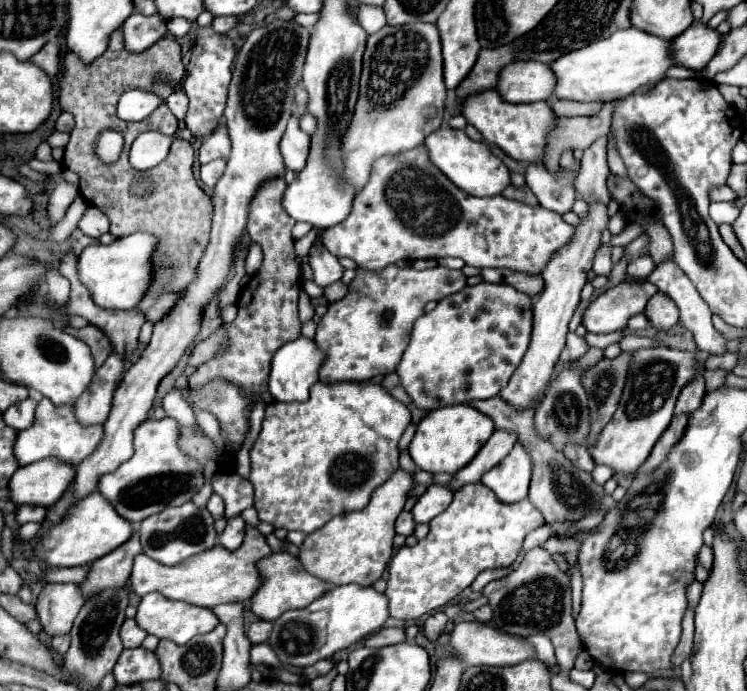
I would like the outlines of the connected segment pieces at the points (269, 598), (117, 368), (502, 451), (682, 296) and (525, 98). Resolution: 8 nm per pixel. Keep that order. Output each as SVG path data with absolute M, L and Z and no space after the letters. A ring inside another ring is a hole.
M276 552L270 554L266 558L262 558L258 562L258 572L262 578L260 588L254 592L254 596L250 598L250 610L262 618L262 620L276 620L278 616L282 616L286 610L296 610L296 608L306 608L308 602L316 600L318 596L324 594L324 590L332 588L326 582L322 582L320 578L314 578L312 574L304 572L300 562L288 554L288 552Z
M112 350L102 368L94 374L94 380L88 386L88 390L74 404L76 418L82 424L86 426L102 424L108 418L112 408L112 396L124 374L122 370L124 370L124 360L116 354L116 350Z
M496 430L492 434L492 438L480 448L480 454L476 454L476 458L472 458L472 462L468 466L464 466L464 470L458 470L454 474L454 480L448 484L448 488L458 490L460 486L480 482L482 474L492 470L492 466L500 464L500 460L512 450L514 442L516 442L516 434Z
M670 260L662 262L650 276L648 276L648 282L656 284L660 292L666 292L678 306L680 310L680 322L694 334L694 340L696 340L696 346L700 350L708 350L712 354L724 354L726 352L726 338L712 326L712 312L708 310L708 304L700 298L700 294L694 290L690 278Z
M512 62L500 72L498 90L504 100L514 104L548 100L556 86L552 68L542 62Z

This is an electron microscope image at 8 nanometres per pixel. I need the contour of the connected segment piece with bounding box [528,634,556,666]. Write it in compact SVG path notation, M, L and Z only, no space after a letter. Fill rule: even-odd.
M536 634L536 636L530 636L528 642L534 646L536 650L536 656L546 662L546 664L556 664L556 658L554 658L554 648L552 648L552 642L548 642L548 638L544 638L544 634Z

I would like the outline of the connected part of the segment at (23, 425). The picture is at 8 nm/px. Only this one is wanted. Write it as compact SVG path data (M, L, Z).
M28 398L24 402L10 406L4 412L4 422L16 430L26 430L34 424L34 410L36 410L36 402L32 398Z

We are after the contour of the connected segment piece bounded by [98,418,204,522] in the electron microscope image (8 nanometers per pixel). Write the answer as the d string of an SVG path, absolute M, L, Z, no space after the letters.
M174 418L146 420L134 432L134 456L120 464L118 470L100 478L98 490L114 504L116 512L130 520L140 522L152 514L158 514L166 506L180 506L192 500L204 486L202 464L196 458L188 458L178 446L182 426Z

